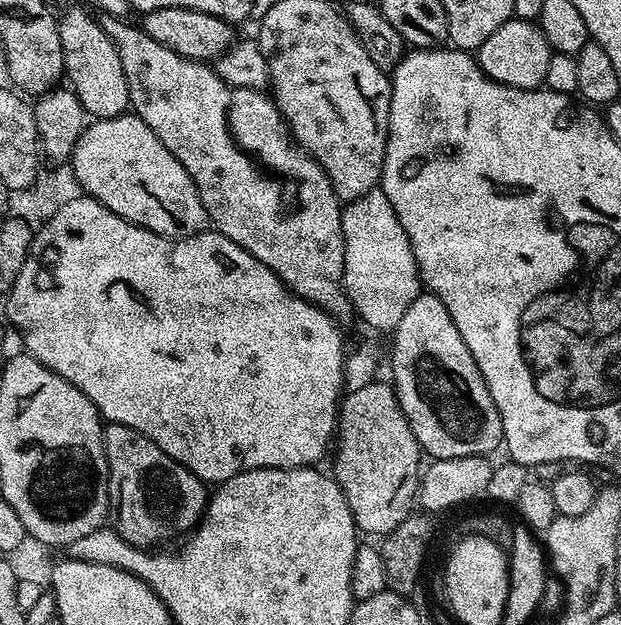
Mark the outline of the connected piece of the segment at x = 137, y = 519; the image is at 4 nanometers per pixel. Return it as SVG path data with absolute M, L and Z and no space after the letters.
M104 426L105 454L109 464L109 511L112 528L127 543L161 547L176 533L185 535L205 516L207 485L192 471L171 459L149 437L131 427Z

